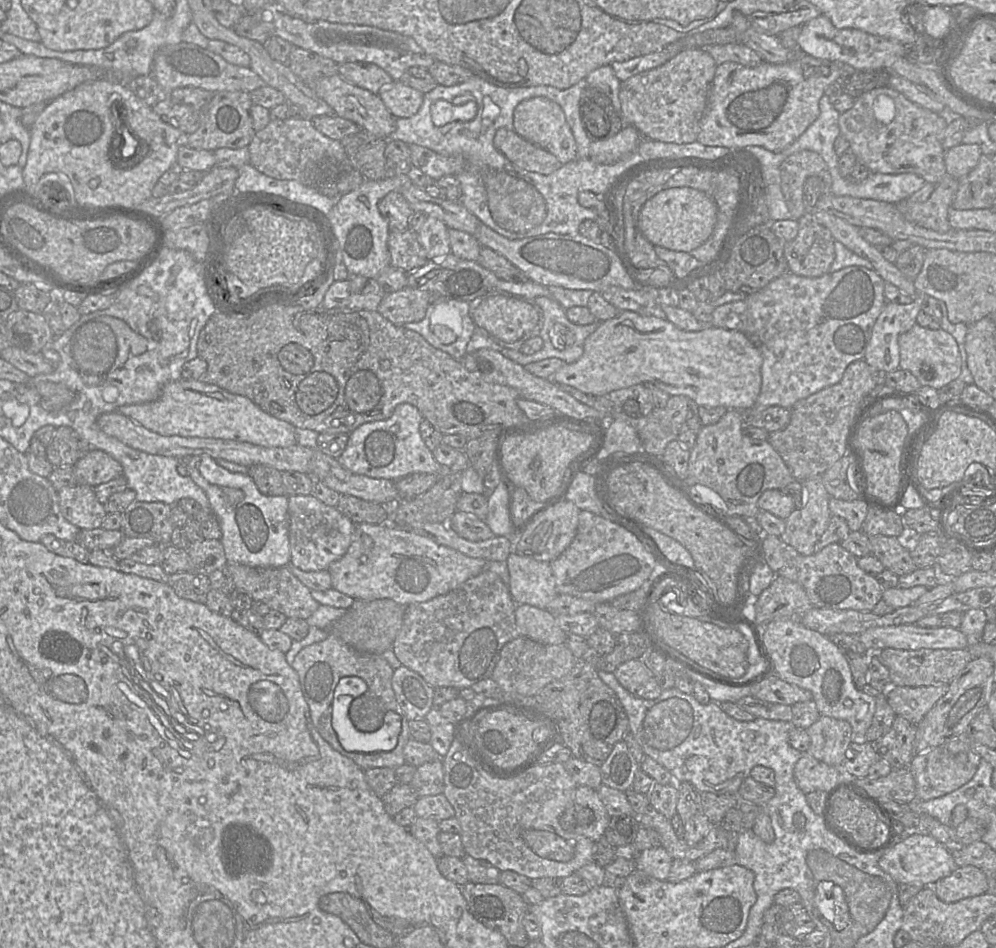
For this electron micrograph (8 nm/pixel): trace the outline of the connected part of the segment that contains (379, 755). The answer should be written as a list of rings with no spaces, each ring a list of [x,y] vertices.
[[[329,634],[324,640],[304,647],[296,655],[292,667],[298,674],[314,727],[336,751],[350,758],[364,771],[382,767],[396,769],[406,763],[403,750],[410,738],[405,738],[402,746],[396,746],[389,752],[348,752],[341,745],[332,726],[335,689],[342,678],[349,676],[360,677],[368,686],[366,693],[354,699],[350,707],[350,719],[357,730],[363,733],[376,732],[382,727],[384,717],[388,712],[403,712],[392,688],[392,677],[395,670],[382,655],[359,652],[336,636]]]

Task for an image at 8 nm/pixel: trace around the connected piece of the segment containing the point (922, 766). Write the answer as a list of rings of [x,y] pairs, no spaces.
[[[938,746],[915,754],[910,762],[909,769],[915,780],[917,800],[928,801],[960,788],[973,778],[980,760],[980,756],[971,749],[953,755],[944,746]]]

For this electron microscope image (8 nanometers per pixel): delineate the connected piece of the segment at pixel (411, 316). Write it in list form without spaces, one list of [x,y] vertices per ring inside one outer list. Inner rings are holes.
[[[406,286],[396,292],[385,294],[377,312],[395,325],[419,322],[430,306],[430,292]]]

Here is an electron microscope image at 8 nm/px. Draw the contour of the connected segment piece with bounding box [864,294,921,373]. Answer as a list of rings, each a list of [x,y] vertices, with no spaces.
[[[921,296],[910,304],[887,302],[878,316],[866,347],[864,360],[879,373],[899,369],[898,338],[909,331],[921,311]]]

